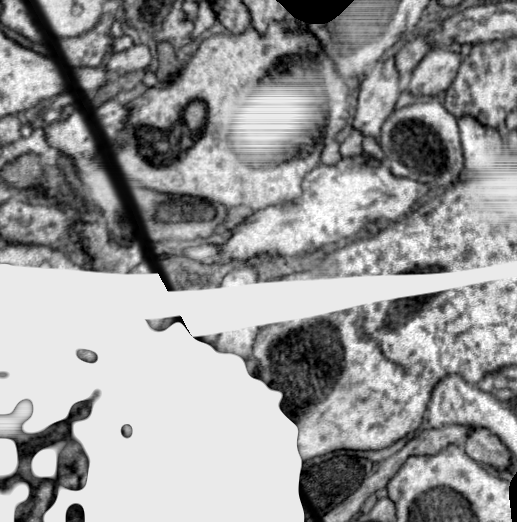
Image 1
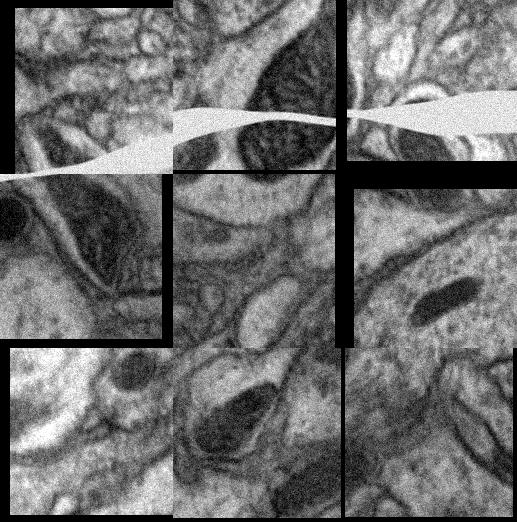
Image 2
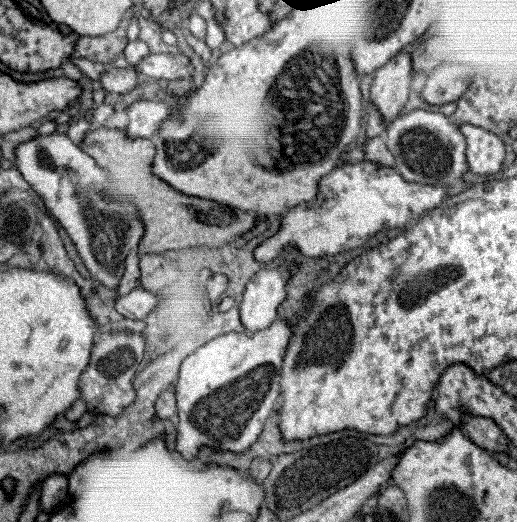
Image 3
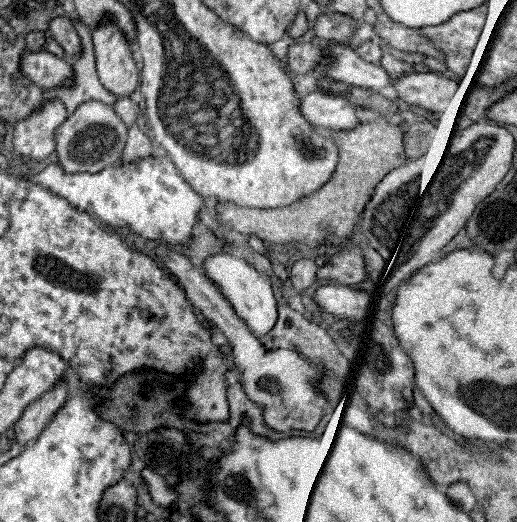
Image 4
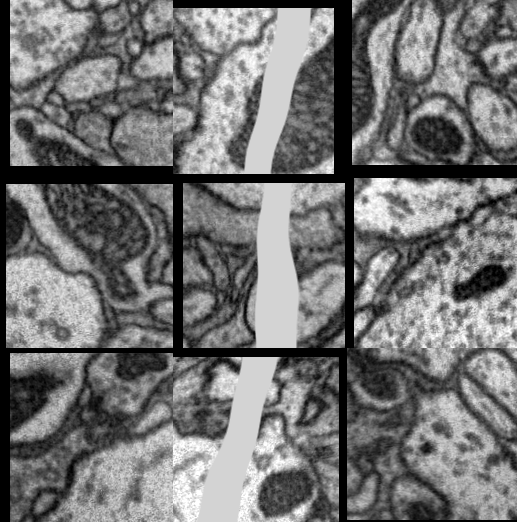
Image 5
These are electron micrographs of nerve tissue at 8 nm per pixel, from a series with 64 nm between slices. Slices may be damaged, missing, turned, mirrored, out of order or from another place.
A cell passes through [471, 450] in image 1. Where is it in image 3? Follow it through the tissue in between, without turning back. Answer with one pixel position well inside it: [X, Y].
[485, 432]

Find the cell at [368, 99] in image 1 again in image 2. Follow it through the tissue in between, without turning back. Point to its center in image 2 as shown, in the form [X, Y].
[392, 64]

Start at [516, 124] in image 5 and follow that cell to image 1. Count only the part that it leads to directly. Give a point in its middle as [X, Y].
[482, 147]

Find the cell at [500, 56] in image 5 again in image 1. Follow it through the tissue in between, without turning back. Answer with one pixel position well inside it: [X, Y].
[439, 67]

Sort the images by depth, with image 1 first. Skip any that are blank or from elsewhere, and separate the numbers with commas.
1, 3, 2, 4, 5

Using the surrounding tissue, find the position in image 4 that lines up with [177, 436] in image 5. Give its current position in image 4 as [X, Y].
[314, 432]

